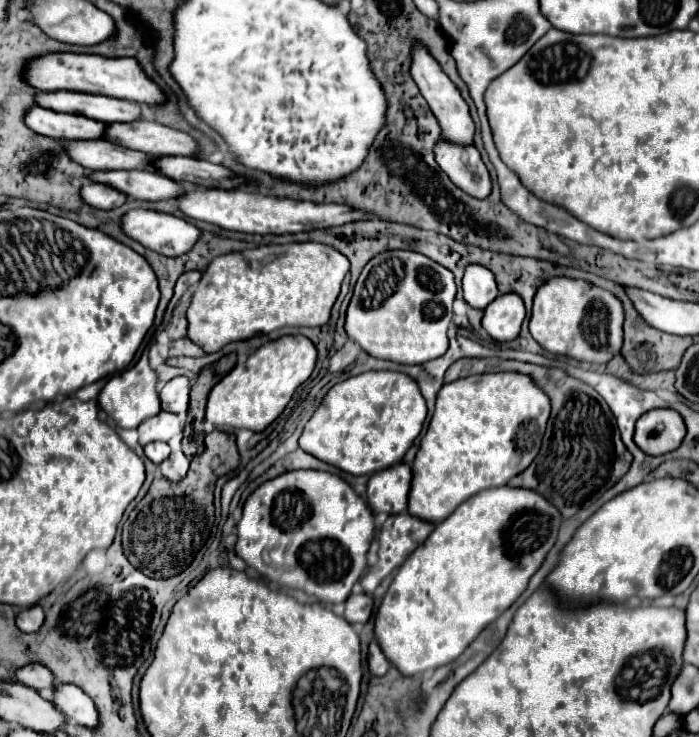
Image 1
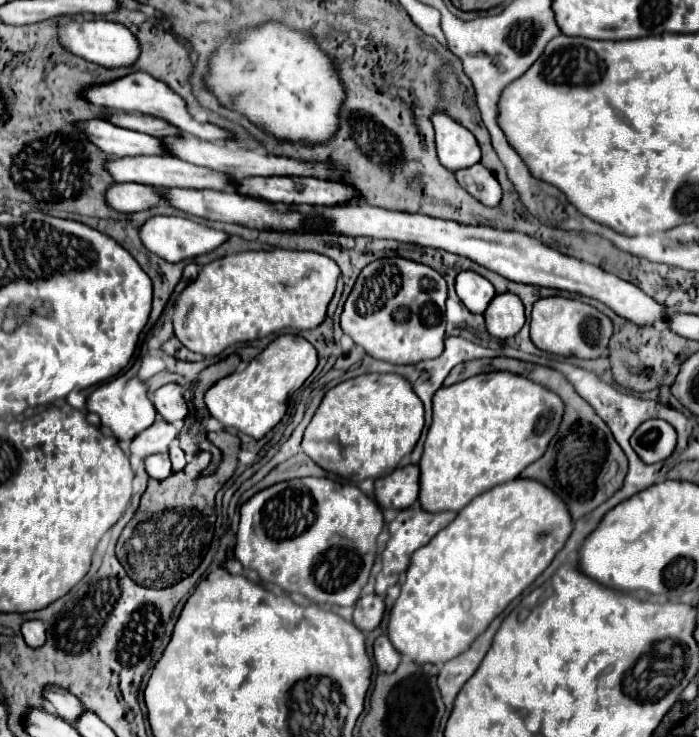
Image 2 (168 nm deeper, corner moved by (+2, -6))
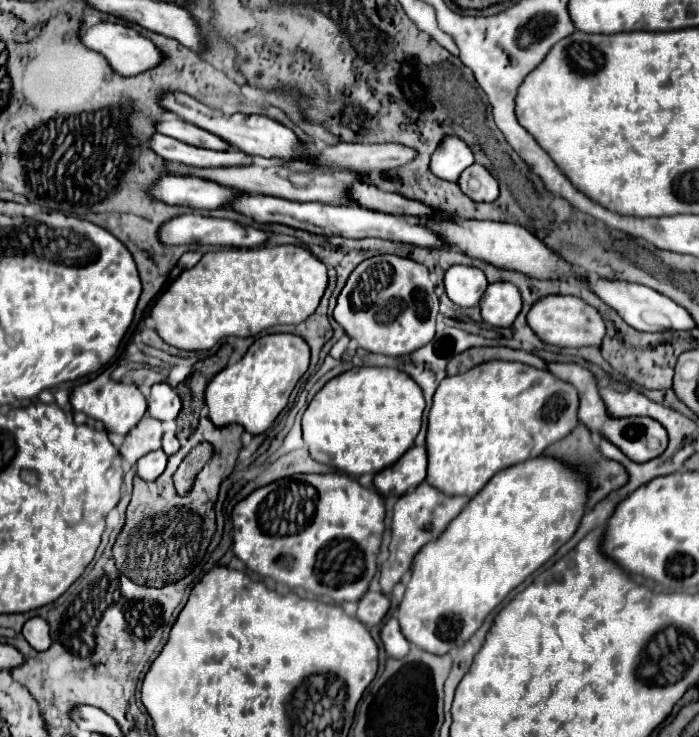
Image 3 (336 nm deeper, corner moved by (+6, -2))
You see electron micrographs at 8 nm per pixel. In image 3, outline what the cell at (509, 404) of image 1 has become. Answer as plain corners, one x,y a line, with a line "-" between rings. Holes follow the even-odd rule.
494,360
464,374
446,376
434,394
428,416
426,482
448,496
472,498
496,472
540,456
546,446
562,440
576,424
576,390
568,382
556,380
548,370

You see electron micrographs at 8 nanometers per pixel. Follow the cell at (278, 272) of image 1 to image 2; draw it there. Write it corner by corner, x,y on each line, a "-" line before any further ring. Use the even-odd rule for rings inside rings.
304,250
238,252
212,260
176,298
174,336
192,352
216,356
236,342
264,338
284,328
316,328
326,316
338,276
340,268
334,260

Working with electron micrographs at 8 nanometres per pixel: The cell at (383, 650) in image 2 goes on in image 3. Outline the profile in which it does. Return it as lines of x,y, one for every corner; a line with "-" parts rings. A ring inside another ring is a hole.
396,618
386,620
386,624
380,630
380,638
382,638
384,650
390,658
404,658
410,650
410,644
408,644
408,640
404,640

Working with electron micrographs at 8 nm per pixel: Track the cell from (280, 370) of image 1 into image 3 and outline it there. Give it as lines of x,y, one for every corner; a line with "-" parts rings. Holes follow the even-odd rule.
268,334
258,338
244,358
226,366
206,386
206,406
216,426
240,424
250,434
266,432
288,404
296,382
310,366
310,348
296,334

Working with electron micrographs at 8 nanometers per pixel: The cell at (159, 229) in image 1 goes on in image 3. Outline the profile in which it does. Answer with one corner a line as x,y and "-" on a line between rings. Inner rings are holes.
182,214
176,216
168,222
164,222
158,228
158,240
164,246
182,246
182,244
202,244
202,246
236,246
236,248
252,248
260,246
268,240
268,232
256,230
256,228
246,228
240,226
238,222
232,220
222,220
222,218
206,218
198,214

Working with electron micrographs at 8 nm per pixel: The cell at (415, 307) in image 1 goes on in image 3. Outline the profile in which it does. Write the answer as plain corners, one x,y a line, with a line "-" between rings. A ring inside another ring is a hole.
392,254
374,256
358,264
350,274
338,296
334,320
368,352
384,356
412,354
434,338
438,316
438,296
434,288
428,268
416,260

